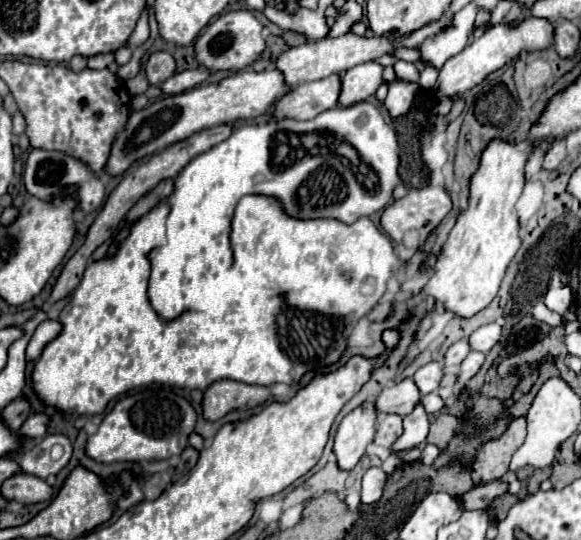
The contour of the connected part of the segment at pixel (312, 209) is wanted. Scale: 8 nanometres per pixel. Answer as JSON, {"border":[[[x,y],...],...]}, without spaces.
{"border":[[[361,101],[349,107],[335,107],[317,115],[311,121],[281,119],[263,125],[233,127],[231,137],[213,145],[209,151],[193,157],[173,179],[167,215],[167,245],[153,249],[147,259],[151,277],[147,297],[155,313],[163,321],[173,321],[185,311],[231,311],[235,305],[245,305],[245,289],[231,285],[231,219],[241,197],[265,195],[281,203],[283,211],[295,219],[337,219],[347,225],[359,217],[373,215],[389,205],[399,179],[399,139],[385,123],[379,109]]]}

